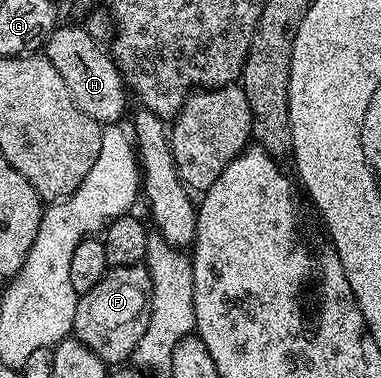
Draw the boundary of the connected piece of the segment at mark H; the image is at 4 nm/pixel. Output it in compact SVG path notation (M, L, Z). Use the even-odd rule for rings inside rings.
M59 25L54 32L46 38L44 58L64 77L64 85L68 85L68 93L72 93L72 101L88 117L97 123L117 124L118 119L126 111L126 97L128 88L122 80L118 66L114 64L111 52L102 48L103 44L90 34L85 26L65 27Z

